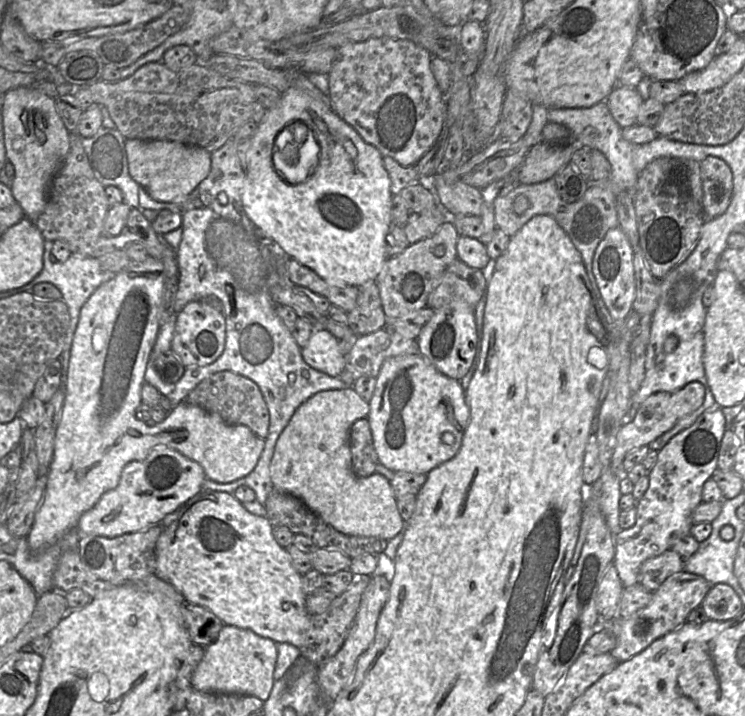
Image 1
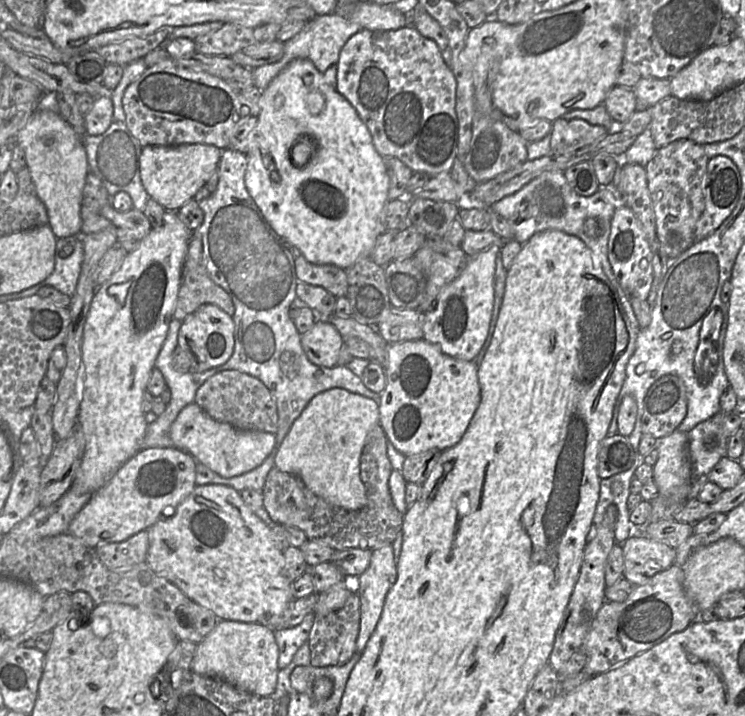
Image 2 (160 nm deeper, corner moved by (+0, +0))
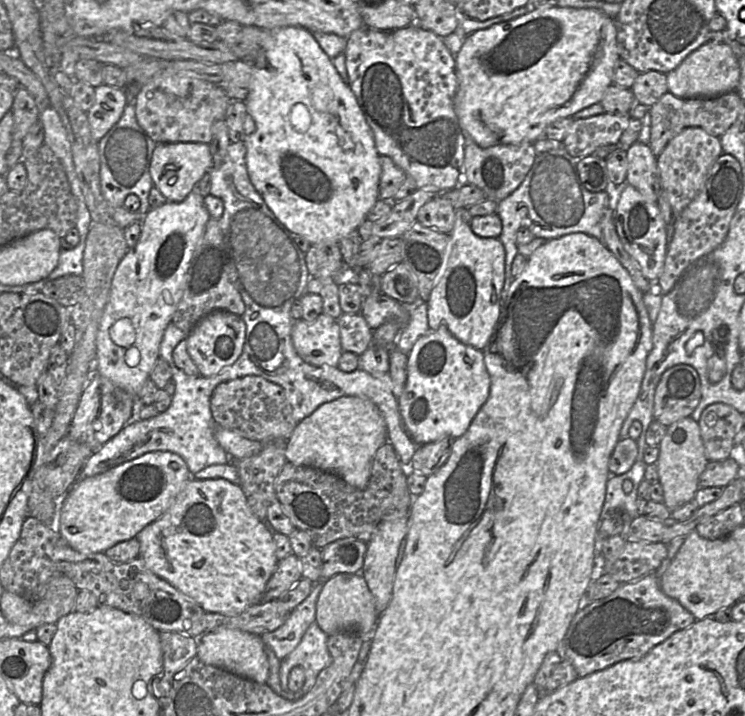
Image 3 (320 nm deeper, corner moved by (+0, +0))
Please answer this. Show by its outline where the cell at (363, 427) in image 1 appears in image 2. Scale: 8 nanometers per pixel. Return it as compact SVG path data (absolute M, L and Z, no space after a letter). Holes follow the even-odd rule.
M377 424L368 432L360 457L360 477L367 496L367 503L362 509L349 511L334 506L310 491L300 478L276 467L268 473L261 491L263 508L274 523L296 527L305 533L308 540L335 551L349 548L376 550L391 545L402 529L404 514L395 507L389 491L388 482L392 471L387 454L387 437Z

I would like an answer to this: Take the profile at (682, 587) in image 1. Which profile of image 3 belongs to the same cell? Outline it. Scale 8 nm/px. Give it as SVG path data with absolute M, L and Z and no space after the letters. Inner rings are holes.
M658 569L638 580L620 584L603 599L584 601L570 622L560 647L563 659L573 665L579 677L623 660L642 657L673 633L696 622L678 601L663 593L658 577L660 572Z

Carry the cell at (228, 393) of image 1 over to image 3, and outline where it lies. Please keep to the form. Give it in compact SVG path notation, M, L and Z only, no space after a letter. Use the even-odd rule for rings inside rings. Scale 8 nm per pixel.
M248 375L218 384L210 398L210 409L217 426L263 443L285 443L297 425L284 389L261 376Z

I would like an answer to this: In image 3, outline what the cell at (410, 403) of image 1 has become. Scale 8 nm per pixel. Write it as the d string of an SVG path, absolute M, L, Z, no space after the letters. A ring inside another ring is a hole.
M445 327L419 338L407 355L407 381L397 398L403 426L418 445L448 436L457 439L471 425L490 394L485 355L455 338Z

